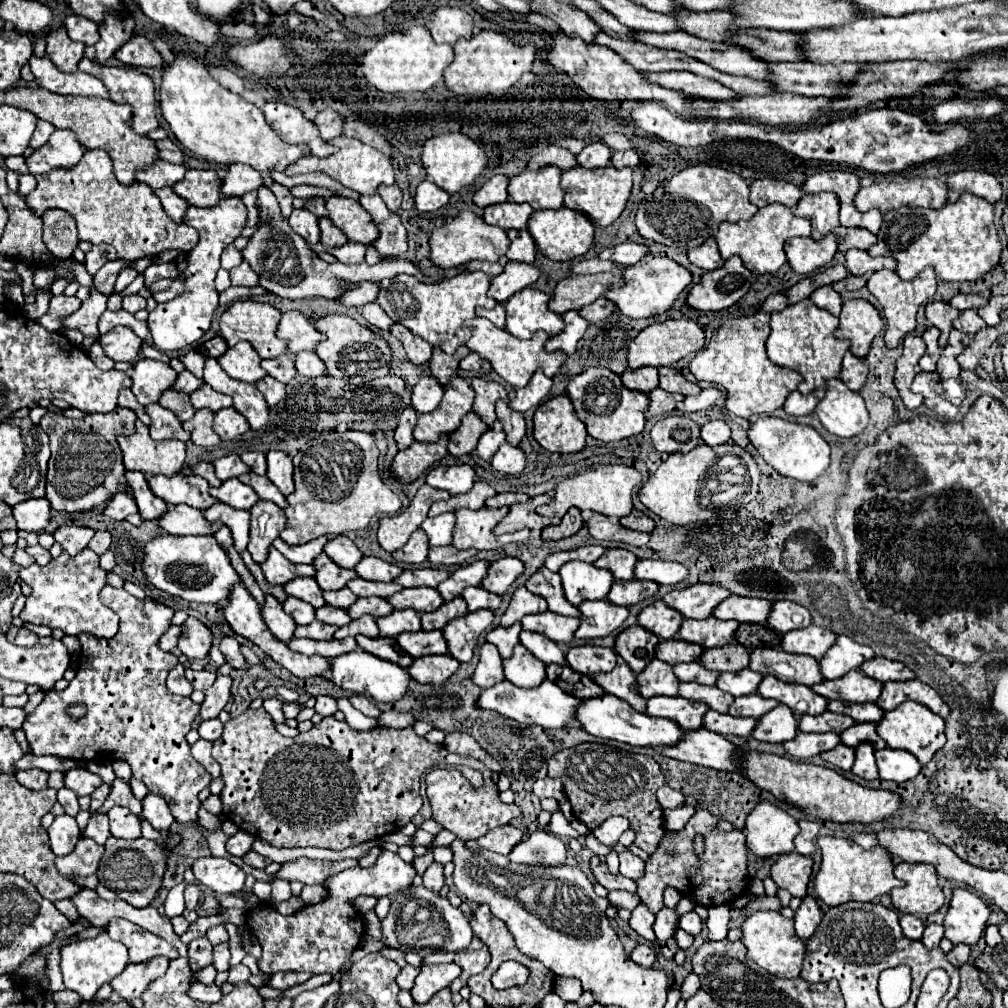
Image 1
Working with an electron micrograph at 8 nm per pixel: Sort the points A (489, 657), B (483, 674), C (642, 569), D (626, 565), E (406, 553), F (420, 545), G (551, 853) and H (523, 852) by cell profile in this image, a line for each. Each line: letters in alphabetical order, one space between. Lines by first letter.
A B
C
D
E F
G H

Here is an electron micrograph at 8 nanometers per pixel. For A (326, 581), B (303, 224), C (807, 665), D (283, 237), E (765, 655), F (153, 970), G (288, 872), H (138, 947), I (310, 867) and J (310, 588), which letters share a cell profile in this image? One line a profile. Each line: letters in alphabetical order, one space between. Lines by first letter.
A
B
C E
D
F
G I
H
J

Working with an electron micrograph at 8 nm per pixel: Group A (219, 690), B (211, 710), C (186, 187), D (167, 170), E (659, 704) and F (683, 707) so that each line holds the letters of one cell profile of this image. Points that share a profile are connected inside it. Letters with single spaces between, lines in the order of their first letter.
A B
C
D
E F

